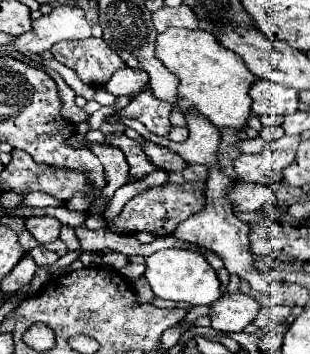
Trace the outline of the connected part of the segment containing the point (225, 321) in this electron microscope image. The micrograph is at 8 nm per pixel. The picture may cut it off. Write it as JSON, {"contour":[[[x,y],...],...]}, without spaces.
{"contour":[[[242,293],[222,295],[222,299],[216,299],[214,305],[210,305],[210,327],[224,333],[242,331],[248,323],[254,321],[258,311],[260,305],[254,297]]]}

